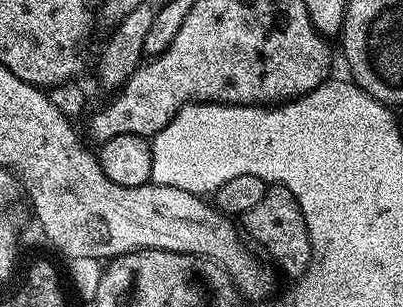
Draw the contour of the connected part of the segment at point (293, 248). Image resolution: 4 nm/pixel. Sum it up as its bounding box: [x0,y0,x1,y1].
[240,185,310,280]

